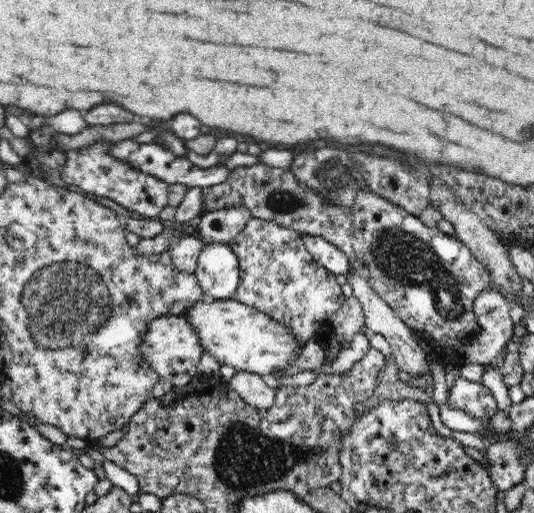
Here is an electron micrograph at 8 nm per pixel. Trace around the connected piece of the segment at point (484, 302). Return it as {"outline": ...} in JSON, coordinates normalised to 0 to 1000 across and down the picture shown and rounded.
{"outline":[[[923,558],[908,559],[893,571],[886,583],[886,612],[897,639],[895,659],[871,674],[863,674],[858,686],[869,696],[871,708],[919,710],[929,704],[934,686],[949,673],[949,665],[961,663],[961,624],[955,616],[951,585]]]}

